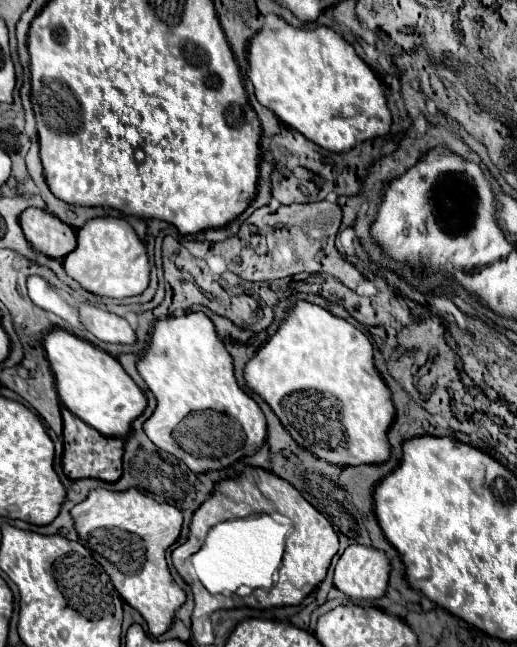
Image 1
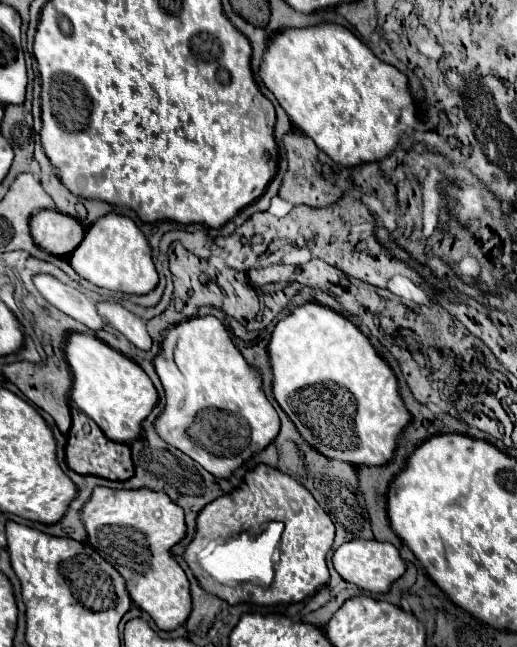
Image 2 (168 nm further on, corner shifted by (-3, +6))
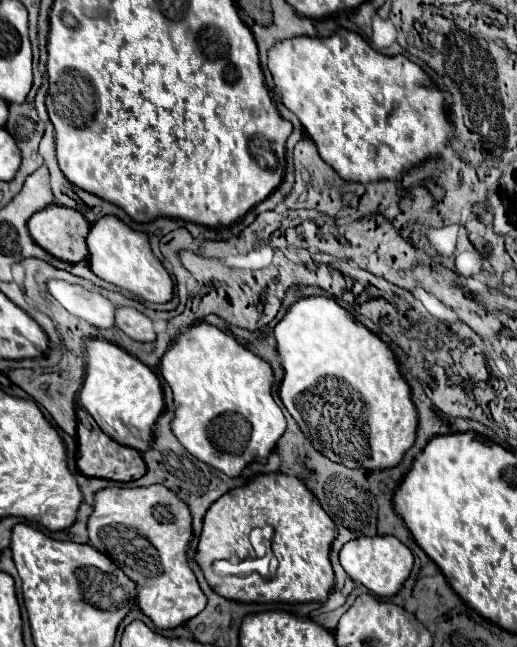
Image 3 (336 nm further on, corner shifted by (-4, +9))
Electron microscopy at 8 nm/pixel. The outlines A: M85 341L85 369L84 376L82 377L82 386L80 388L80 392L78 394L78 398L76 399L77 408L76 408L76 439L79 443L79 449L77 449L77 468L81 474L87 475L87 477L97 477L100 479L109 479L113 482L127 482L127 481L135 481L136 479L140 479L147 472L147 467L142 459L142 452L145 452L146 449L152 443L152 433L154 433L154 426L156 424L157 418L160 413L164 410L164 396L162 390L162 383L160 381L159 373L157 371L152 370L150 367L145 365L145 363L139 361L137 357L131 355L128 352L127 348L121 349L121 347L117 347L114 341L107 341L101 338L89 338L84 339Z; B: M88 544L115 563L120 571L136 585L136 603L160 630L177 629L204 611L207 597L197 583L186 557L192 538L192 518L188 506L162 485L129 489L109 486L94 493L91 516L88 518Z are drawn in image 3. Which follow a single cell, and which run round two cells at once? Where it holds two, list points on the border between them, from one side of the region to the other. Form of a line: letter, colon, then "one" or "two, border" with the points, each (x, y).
A: two, border (78, 406), (83, 407), (94, 422), (113, 439), (141, 452)
B: one

